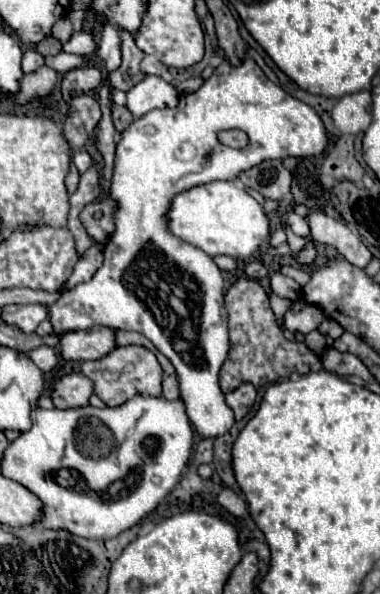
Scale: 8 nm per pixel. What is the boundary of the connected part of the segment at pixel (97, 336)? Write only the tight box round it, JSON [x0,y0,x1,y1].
[61,327,115,361]

